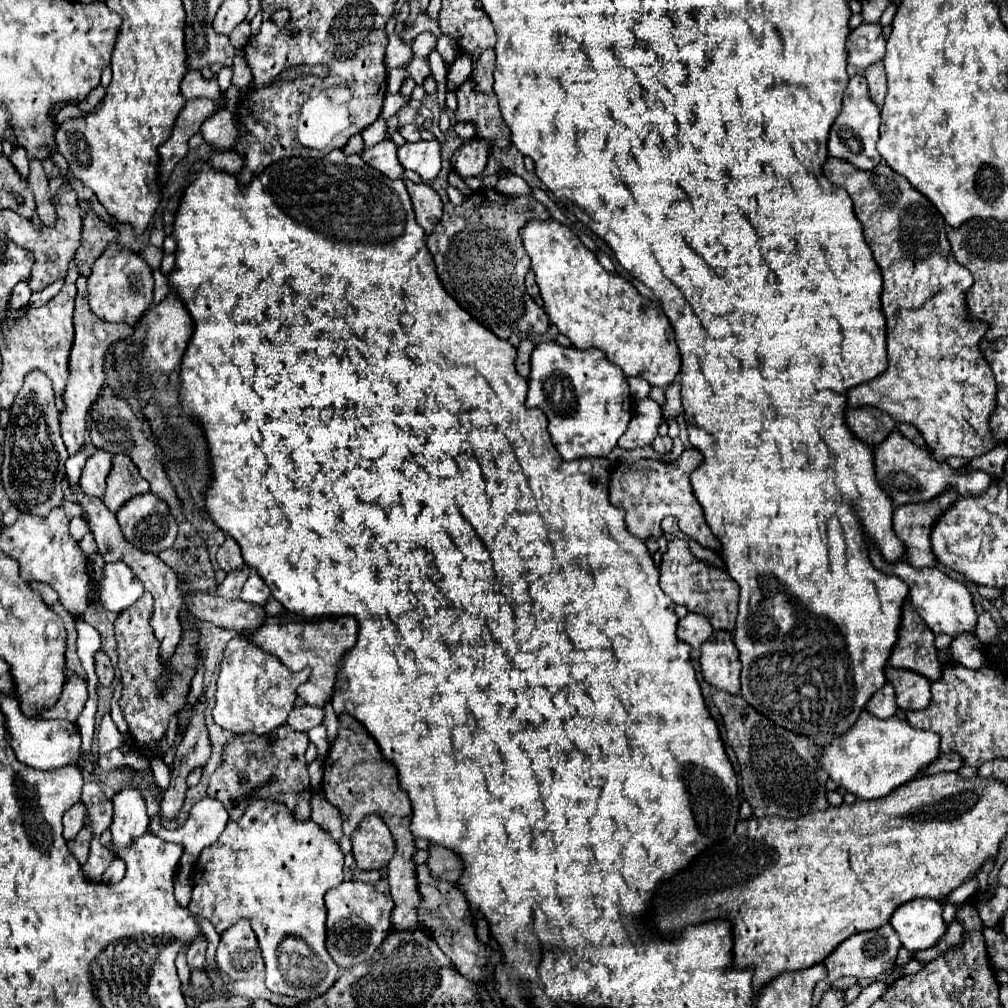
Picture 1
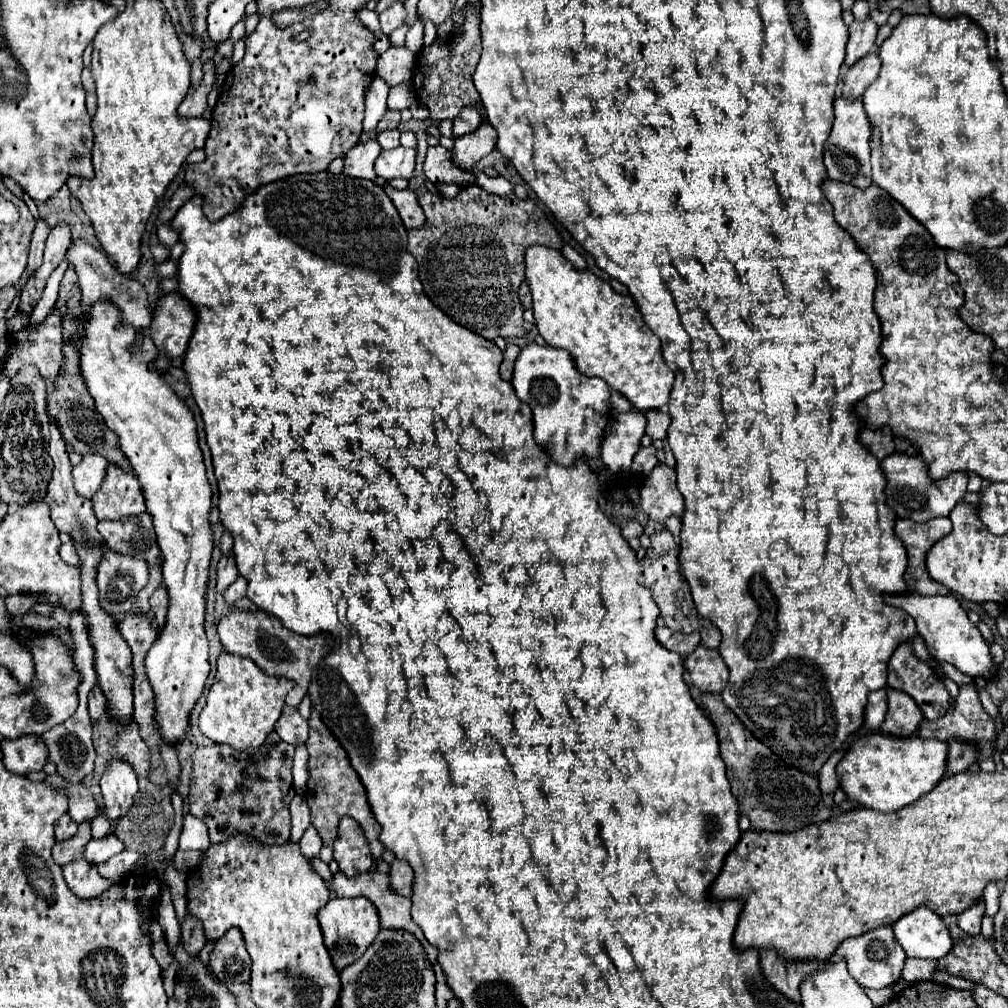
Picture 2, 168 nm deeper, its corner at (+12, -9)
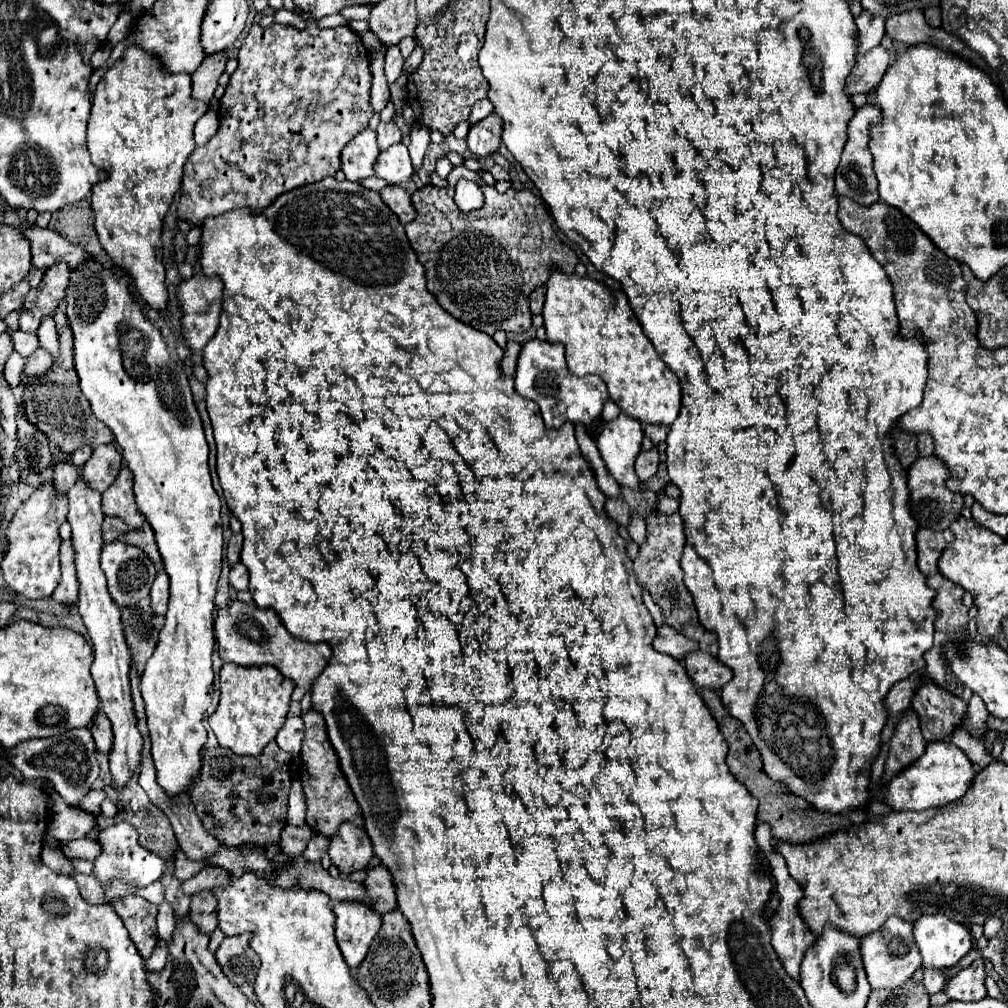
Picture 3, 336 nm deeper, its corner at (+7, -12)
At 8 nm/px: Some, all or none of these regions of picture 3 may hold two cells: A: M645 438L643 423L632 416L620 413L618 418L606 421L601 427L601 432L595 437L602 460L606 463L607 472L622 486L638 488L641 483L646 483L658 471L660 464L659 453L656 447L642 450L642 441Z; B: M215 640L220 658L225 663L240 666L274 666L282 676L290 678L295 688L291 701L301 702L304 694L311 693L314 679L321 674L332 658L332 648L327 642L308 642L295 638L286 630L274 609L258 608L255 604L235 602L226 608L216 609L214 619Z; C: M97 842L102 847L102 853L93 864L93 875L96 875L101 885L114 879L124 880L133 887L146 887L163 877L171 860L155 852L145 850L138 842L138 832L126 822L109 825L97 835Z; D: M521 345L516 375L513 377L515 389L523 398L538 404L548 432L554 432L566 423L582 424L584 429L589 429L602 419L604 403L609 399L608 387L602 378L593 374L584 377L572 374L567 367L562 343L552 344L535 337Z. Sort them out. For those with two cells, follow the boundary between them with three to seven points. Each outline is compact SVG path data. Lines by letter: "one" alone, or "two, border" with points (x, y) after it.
A: two, border (642, 450), (634, 460), (635, 475), (640, 483)
B: one
C: one
D: one

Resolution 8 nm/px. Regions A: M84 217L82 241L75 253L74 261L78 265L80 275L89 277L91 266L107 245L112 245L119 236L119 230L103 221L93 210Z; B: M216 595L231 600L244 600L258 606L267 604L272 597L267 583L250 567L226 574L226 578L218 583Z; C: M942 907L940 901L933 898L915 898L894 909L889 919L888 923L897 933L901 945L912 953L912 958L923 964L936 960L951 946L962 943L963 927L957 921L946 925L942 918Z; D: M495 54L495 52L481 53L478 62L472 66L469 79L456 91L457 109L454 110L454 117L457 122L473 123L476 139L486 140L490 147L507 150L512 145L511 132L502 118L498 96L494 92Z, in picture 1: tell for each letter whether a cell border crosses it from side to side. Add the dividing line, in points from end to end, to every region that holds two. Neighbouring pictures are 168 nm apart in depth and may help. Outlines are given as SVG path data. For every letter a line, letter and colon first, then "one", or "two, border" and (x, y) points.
A: one
B: two, border (251, 570), (242, 585), (238, 595), (239, 598)
C: two, border (947, 925), (943, 934), (934, 944), (925, 949), (917, 949), (912, 953)
D: two, border (469, 79), (472, 78), (481, 91), (493, 92)

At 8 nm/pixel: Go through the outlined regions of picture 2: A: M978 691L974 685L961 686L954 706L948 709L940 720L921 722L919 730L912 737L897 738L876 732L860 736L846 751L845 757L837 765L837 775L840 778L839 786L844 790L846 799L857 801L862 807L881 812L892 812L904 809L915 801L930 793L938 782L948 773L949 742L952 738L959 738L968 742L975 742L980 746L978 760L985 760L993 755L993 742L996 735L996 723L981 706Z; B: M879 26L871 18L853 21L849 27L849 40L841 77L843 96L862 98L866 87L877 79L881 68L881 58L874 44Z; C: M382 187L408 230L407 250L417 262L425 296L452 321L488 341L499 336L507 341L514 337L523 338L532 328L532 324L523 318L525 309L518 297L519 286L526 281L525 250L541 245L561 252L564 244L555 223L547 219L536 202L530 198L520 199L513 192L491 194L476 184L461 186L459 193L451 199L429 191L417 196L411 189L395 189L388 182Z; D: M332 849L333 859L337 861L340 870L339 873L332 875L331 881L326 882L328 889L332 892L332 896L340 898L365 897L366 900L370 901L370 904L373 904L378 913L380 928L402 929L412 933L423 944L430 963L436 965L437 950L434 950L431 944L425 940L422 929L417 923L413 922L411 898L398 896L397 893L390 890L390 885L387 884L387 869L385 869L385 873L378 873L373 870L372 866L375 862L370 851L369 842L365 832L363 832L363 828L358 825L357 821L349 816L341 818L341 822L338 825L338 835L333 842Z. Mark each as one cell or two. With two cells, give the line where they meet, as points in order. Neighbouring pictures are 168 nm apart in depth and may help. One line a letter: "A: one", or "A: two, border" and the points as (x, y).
A: two, border (915, 734), (923, 738), (938, 738), (947, 741)
B: two, border (874, 49), (859, 58), (845, 69)
C: two, border (418, 196), (418, 205), (423, 211), (424, 222), (417, 228), (408, 230)
D: two, border (372, 869), (353, 876), (346, 876), (339, 872)

